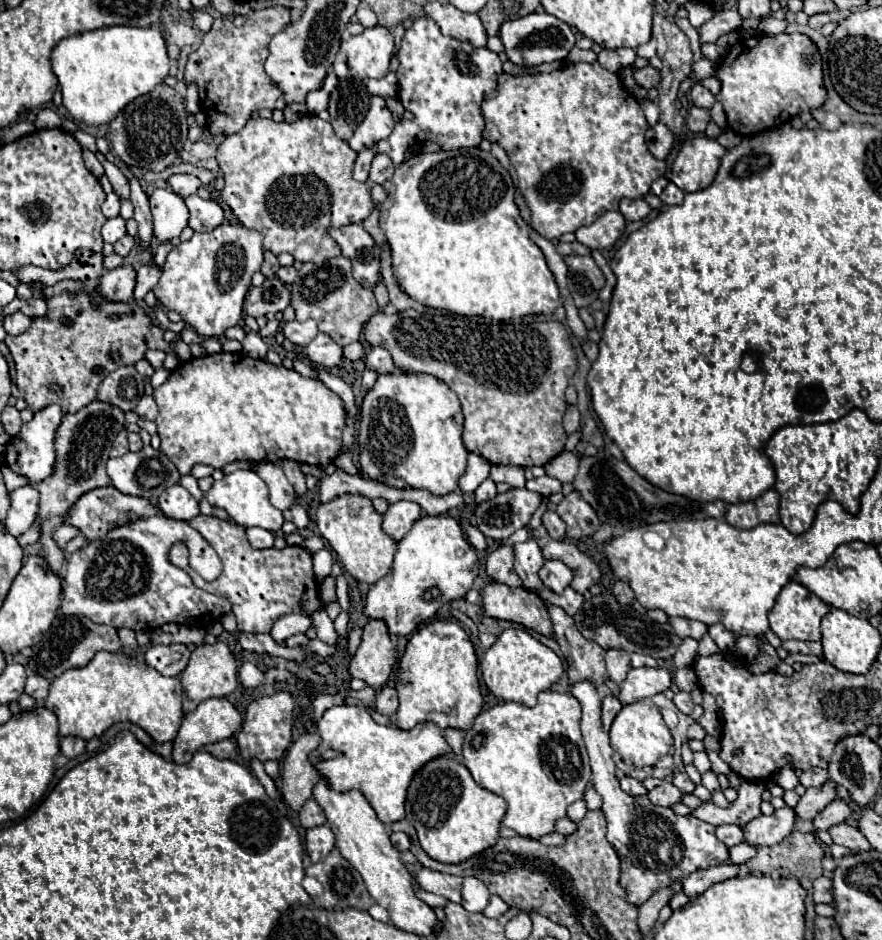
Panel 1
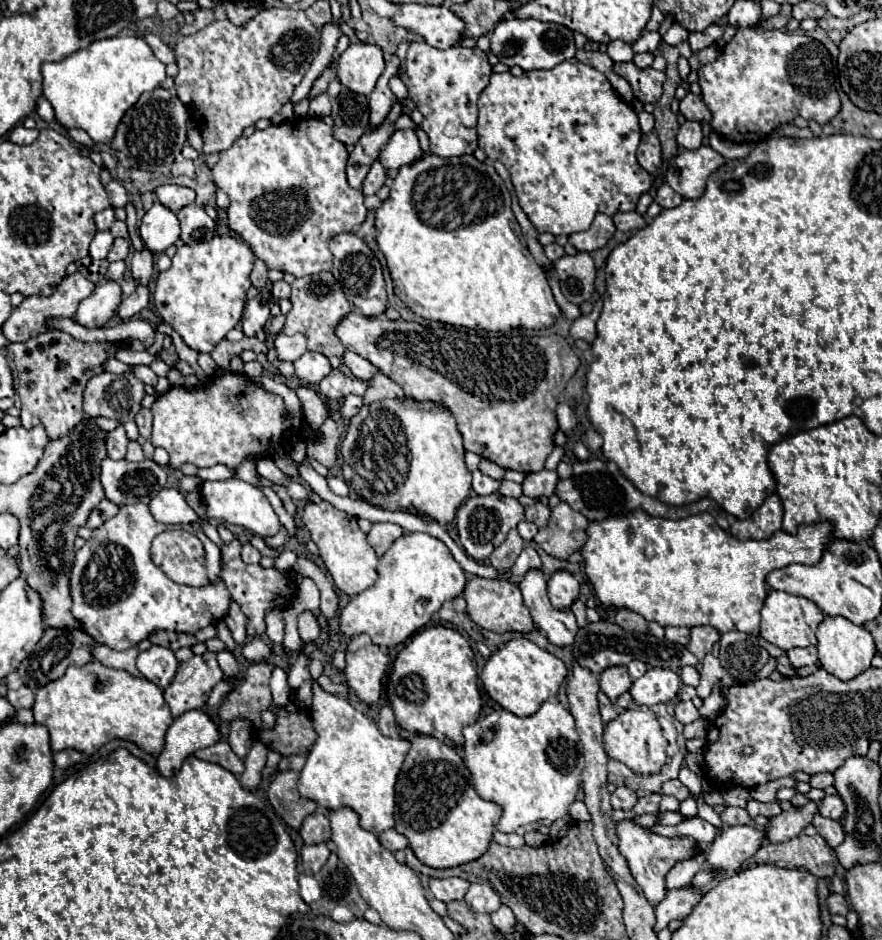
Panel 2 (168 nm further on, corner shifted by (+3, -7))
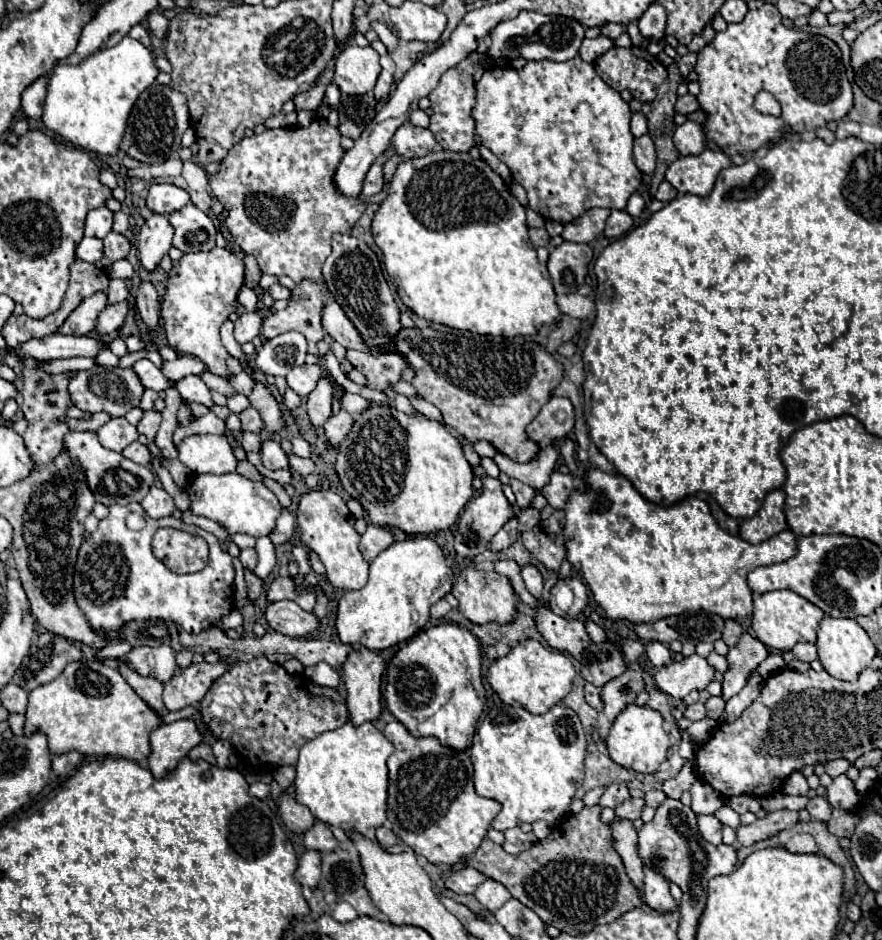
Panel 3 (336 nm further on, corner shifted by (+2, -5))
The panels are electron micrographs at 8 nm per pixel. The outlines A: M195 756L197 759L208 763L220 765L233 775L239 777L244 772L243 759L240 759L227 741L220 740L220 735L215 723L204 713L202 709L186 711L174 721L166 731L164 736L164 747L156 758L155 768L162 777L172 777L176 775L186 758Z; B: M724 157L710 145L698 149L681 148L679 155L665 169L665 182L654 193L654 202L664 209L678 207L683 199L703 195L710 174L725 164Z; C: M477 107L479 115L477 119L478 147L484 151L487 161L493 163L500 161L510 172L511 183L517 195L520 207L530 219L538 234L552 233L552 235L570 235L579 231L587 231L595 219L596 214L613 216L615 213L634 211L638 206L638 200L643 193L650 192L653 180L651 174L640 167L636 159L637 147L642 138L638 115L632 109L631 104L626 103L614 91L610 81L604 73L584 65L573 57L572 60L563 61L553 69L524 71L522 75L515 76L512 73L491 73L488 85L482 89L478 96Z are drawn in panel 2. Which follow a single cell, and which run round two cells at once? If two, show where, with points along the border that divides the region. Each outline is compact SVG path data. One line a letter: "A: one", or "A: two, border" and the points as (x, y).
A: two, border (219, 740), (200, 748), (194, 755)
B: two, border (665, 181), (674, 189), (683, 198)
C: one

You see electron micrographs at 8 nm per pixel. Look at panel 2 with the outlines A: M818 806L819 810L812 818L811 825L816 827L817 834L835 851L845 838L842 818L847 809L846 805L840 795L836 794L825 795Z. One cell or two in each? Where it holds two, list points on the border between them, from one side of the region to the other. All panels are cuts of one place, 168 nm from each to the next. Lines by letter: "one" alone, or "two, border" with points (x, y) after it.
A: two, border (818, 812), (829, 818), (841, 821)

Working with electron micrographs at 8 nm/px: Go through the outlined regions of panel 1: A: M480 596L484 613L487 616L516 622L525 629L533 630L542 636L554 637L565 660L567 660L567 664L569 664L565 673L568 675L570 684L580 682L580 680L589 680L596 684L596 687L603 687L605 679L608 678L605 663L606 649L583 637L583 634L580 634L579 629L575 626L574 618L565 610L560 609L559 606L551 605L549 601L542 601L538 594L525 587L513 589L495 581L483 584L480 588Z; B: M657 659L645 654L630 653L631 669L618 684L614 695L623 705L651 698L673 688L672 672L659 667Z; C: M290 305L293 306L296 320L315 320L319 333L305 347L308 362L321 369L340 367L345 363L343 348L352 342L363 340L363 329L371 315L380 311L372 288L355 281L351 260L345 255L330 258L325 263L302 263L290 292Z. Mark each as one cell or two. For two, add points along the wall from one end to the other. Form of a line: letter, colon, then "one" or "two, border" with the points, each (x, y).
A: two, border (545, 602), (550, 619), (554, 636)
B: two, border (631, 667), (645, 666), (658, 667)
C: two, border (319, 331), (326, 333), (341, 347)

